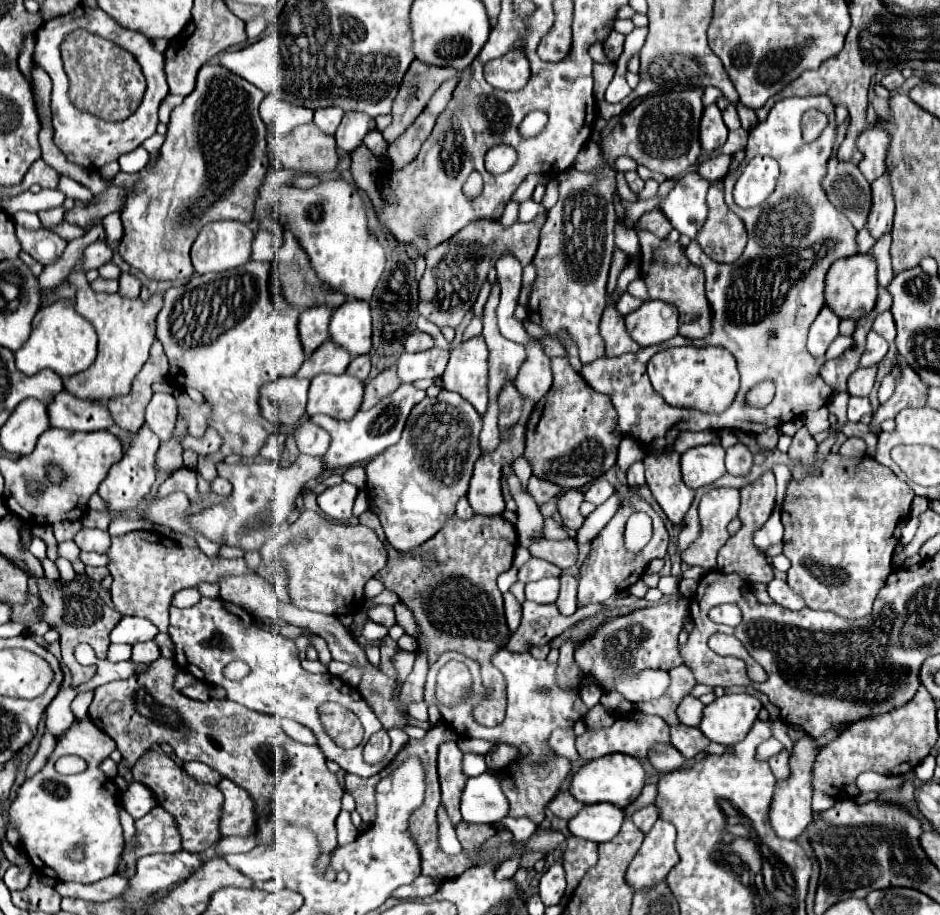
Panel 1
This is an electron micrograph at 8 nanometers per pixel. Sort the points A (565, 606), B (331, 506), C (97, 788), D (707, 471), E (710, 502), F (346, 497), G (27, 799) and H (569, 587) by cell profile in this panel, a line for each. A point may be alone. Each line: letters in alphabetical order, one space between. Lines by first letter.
A H
B F
C G
D
E

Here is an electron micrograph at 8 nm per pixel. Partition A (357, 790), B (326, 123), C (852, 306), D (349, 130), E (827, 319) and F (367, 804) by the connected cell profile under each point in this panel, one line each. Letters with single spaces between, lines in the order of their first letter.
A F
B
C
D
E

